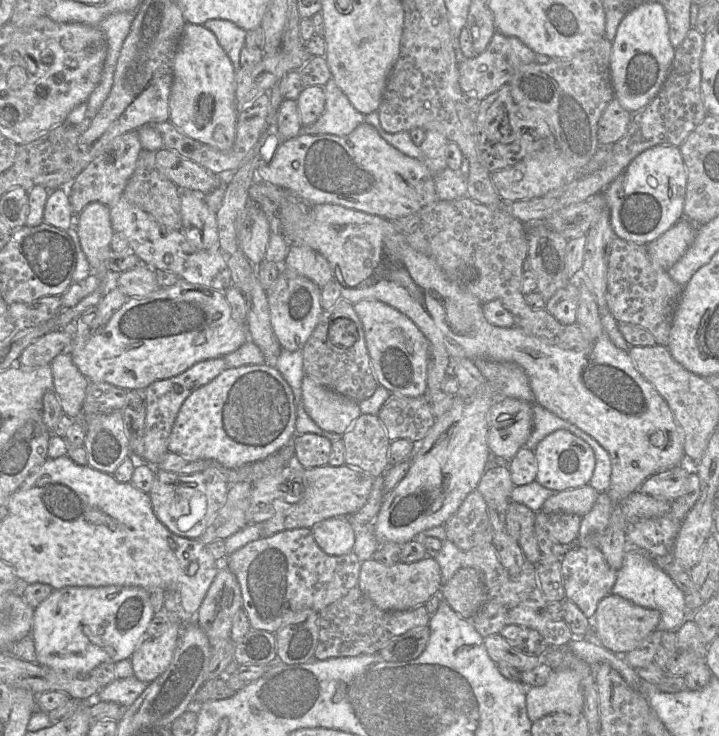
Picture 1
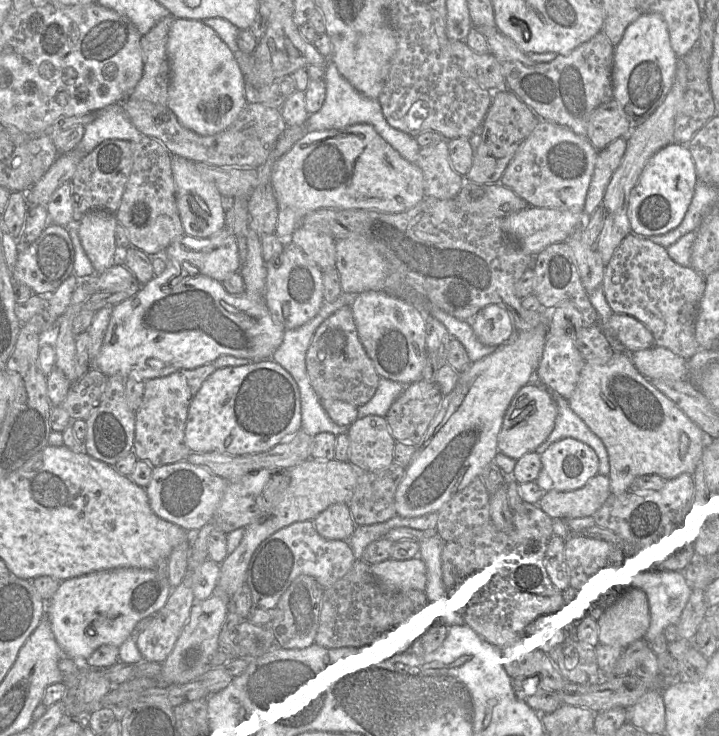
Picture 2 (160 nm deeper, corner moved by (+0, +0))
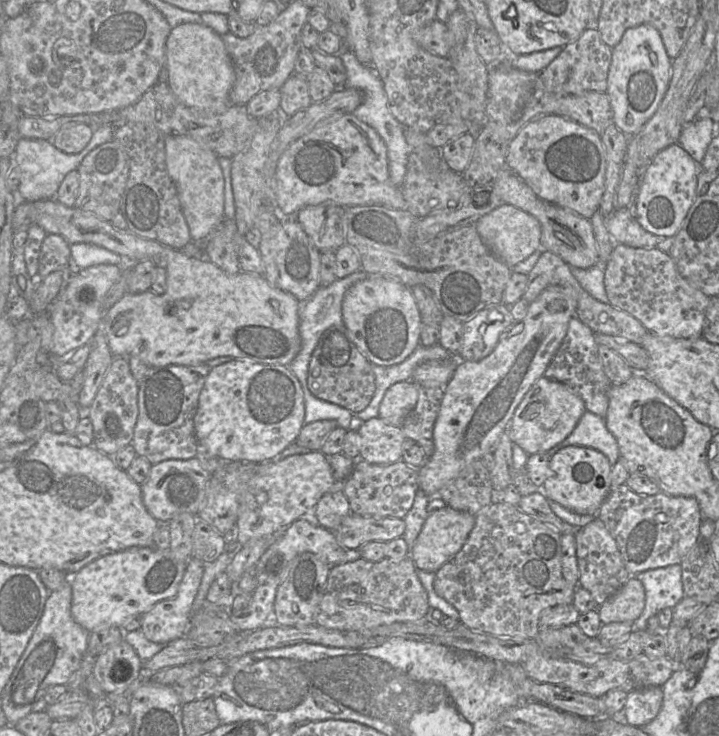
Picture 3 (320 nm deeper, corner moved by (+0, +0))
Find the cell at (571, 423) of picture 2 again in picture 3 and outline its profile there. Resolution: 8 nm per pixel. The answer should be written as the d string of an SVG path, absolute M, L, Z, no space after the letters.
M586 411L571 434L562 442L546 452L552 457L567 446L579 446L597 450L605 455L613 466L620 458L619 447L615 437L606 427L604 418Z

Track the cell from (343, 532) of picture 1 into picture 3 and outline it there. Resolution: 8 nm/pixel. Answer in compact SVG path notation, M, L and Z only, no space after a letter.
M341 487L323 495L315 506L320 526L328 530L336 530L350 514L350 504Z

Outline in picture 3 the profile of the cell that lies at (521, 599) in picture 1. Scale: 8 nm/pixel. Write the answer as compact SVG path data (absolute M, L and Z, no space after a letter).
M506 503L490 504L475 516L475 524L465 544L460 551L449 561L443 564L435 574L434 591L438 596L454 606L460 615L460 623L474 632L490 634L501 638L536 638L539 633L539 617L543 610L571 604L577 587L568 583L562 576L561 567L561 534L546 524L522 512L519 508Z

